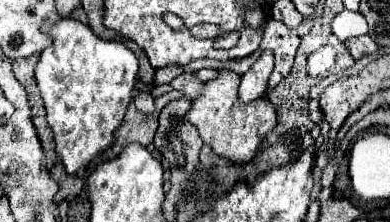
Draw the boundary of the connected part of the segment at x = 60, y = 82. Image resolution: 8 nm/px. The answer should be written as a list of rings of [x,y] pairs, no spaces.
[[[61,18],[47,28],[53,44],[41,52],[35,80],[53,130],[55,150],[65,170],[75,174],[113,144],[113,130],[123,122],[137,78],[137,56],[119,40],[99,38],[87,24]]]

